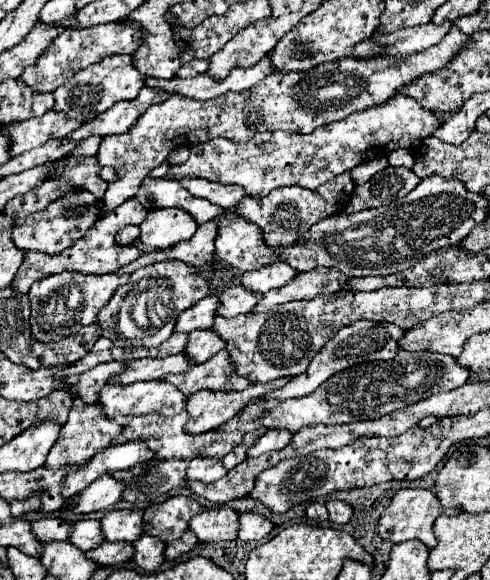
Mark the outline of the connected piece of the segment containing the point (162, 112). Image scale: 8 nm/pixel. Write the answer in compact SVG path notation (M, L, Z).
M453 25L445 39L441 39L427 51L407 57L399 67L389 65L389 61L381 57L367 61L345 57L341 59L341 63L335 61L333 65L323 65L321 69L313 69L309 73L271 73L269 77L261 79L257 85L245 91L229 91L209 101L193 101L171 95L167 101L151 105L151 109L147 109L127 133L117 137L103 137L97 161L99 165L115 167L121 177L107 187L101 217L109 215L121 203L131 199L147 173L159 167L167 159L169 151L179 145L195 147L215 137L245 143L257 133L275 129L285 129L291 133L313 133L313 129L321 125L341 121L355 111L365 111L369 107L385 103L387 99L397 95L397 89L401 85L421 77L421 73L443 69L449 63L449 57L453 57L453 53L457 53L457 49L465 45L465 41L469 41L469 37L465 37L465 33L459 33L459 29Z

